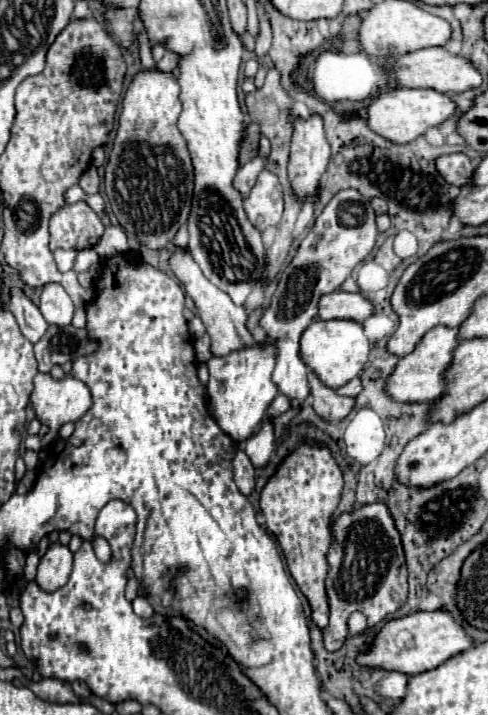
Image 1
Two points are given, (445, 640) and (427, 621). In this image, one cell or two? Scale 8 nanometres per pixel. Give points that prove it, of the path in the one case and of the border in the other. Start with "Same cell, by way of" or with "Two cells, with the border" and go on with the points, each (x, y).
Same cell, by way of (437, 642)

